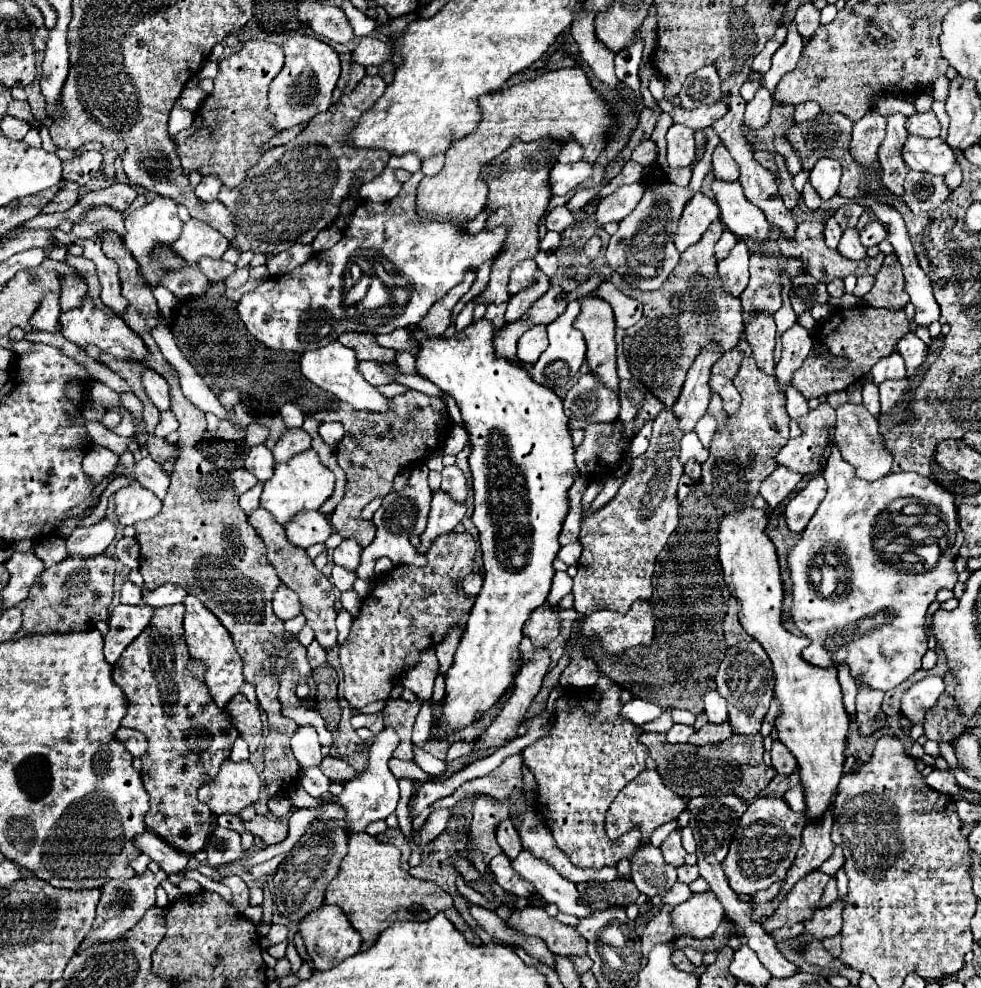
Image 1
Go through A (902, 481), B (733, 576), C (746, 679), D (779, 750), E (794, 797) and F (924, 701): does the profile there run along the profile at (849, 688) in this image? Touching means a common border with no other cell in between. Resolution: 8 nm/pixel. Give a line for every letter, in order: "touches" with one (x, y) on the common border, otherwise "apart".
A: touches (849, 668)
B: touches (841, 694)
C: apart
D: apart
E: apart
F: apart

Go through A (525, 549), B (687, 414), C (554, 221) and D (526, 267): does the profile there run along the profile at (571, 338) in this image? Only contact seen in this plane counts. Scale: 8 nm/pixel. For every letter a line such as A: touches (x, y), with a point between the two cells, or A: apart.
A: touches (536, 381)
B: apart
C: apart
D: apart

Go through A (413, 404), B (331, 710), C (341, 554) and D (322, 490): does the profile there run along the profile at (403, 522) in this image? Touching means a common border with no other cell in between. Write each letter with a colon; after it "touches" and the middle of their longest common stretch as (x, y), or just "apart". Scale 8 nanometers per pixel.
A: touches (375, 534)
B: apart
C: touches (359, 559)
D: apart

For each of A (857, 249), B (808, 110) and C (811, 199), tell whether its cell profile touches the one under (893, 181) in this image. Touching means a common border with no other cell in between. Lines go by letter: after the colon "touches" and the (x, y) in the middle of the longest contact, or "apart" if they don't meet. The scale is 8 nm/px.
A: apart
B: apart
C: apart

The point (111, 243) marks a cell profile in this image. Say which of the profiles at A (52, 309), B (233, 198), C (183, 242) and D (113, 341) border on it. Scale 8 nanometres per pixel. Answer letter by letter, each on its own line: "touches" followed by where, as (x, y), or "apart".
A: apart
B: apart
C: apart
D: touches (137, 333)

